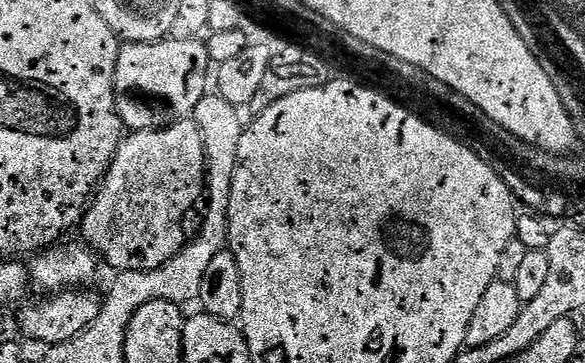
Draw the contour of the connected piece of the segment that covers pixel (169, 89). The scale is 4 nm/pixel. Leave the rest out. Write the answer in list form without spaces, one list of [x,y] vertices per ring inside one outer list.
[[[170,36],[160,42],[125,42],[115,64],[113,91],[117,97],[117,111],[128,121],[130,118],[137,122],[141,118],[141,106],[137,103],[140,94],[173,106],[177,116],[189,116],[210,86],[209,48],[204,41],[195,38],[179,40]]]

